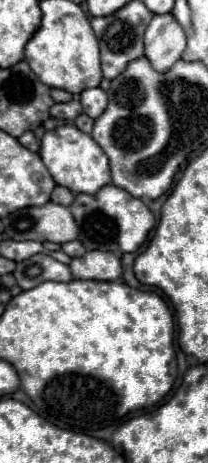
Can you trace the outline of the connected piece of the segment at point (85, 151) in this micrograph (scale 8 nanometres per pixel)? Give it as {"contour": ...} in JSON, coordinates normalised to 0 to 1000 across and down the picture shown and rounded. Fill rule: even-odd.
{"contour":[[[279,270],[269,279],[221,283],[192,305],[192,339],[250,374],[260,391],[356,417],[452,421],[452,413],[529,395],[529,361],[500,326],[471,317],[471,309],[452,309],[423,287],[385,283],[365,270]]]}

